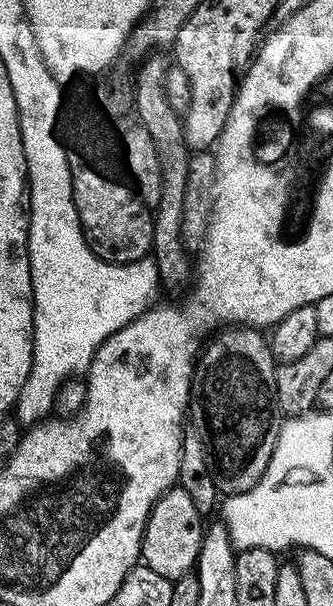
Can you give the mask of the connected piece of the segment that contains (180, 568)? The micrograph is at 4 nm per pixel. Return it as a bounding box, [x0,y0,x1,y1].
[141,487,203,582]

